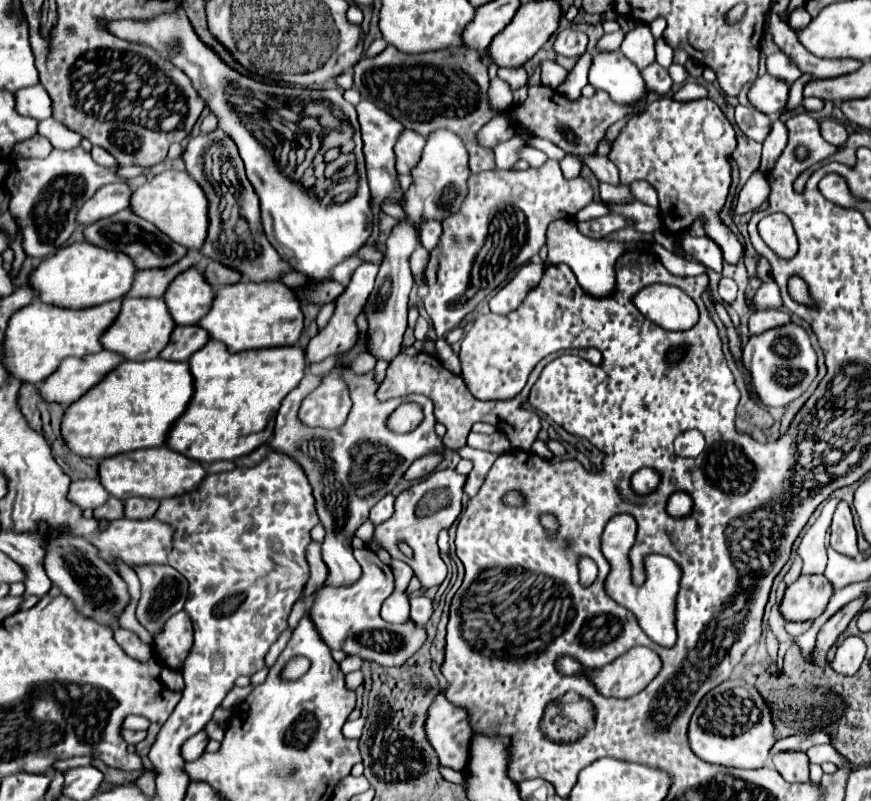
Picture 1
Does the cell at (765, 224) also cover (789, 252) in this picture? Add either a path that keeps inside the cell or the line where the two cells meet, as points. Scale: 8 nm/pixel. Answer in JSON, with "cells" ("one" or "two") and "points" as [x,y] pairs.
{"cells":"one","points":[[778,233],[787,252]]}

